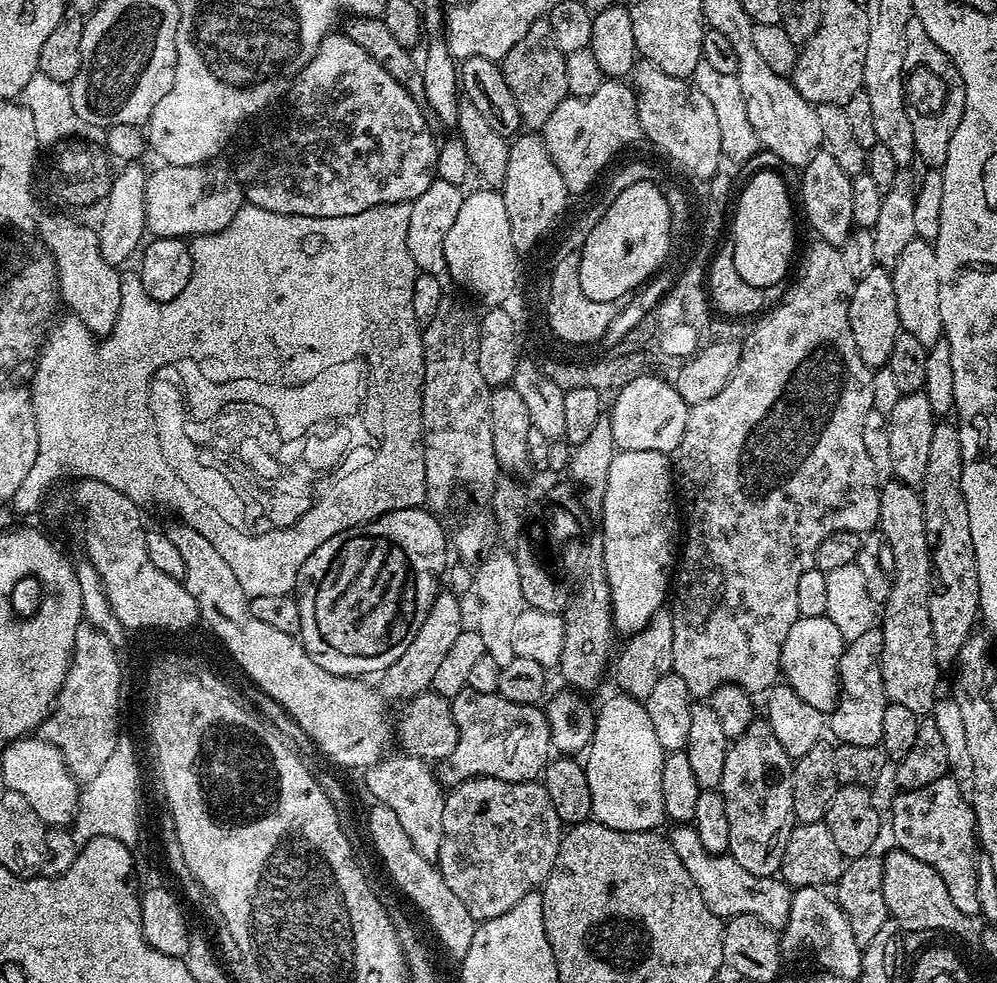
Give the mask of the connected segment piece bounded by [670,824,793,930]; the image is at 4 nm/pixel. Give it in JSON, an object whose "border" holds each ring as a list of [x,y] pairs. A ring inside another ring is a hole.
{"border":[[[677,824],[671,829],[670,839],[674,846],[674,852],[678,858],[682,858],[682,866],[690,878],[694,878],[694,886],[698,886],[698,894],[706,902],[710,910],[721,918],[729,916],[741,916],[750,914],[766,926],[777,930],[783,930],[790,918],[790,902],[792,901],[793,889],[776,876],[759,876],[750,874],[750,870],[738,866],[734,858],[727,854],[711,856],[702,846],[702,838],[698,838],[695,827],[692,824]]]}

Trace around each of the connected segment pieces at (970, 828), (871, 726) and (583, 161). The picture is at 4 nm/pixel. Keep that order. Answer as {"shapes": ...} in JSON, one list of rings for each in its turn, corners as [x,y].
{"shapes":[[[[951,775],[938,778],[938,782],[930,782],[930,786],[922,786],[921,788],[913,788],[911,790],[897,791],[897,796],[892,800],[892,836],[895,847],[906,850],[906,854],[914,854],[914,858],[920,858],[922,862],[926,862],[930,866],[934,866],[934,870],[938,870],[938,874],[942,878],[942,882],[946,882],[946,886],[950,890],[950,898],[954,898],[954,906],[958,906],[958,910],[962,910],[962,914],[976,918],[980,916],[980,907],[978,906],[978,874],[976,873],[976,857],[978,855],[978,845],[976,843],[976,819],[972,813],[972,805],[969,797],[962,789],[961,781],[952,779]]],[[[874,626],[859,638],[847,641],[840,659],[840,700],[827,717],[826,728],[841,744],[874,746],[882,738],[882,714],[890,703],[882,682],[882,630]]],[[[620,78],[605,79],[598,90],[589,96],[569,96],[567,95],[558,106],[550,118],[546,119],[546,124],[542,129],[542,139],[554,166],[558,166],[558,174],[566,182],[569,193],[584,192],[600,176],[600,171],[623,150],[627,144],[632,144],[636,139],[641,139],[640,123],[638,122],[638,110],[636,109],[636,93],[632,91],[631,83]]]]}

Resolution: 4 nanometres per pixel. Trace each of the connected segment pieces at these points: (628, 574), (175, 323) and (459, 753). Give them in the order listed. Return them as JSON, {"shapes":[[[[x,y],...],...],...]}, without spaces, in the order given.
{"shapes":[[[[626,450],[617,451],[614,462],[610,462],[610,478],[606,478],[606,498],[604,499],[604,514],[599,521],[599,531],[604,537],[604,569],[606,570],[606,582],[610,586],[612,595],[612,627],[617,633],[631,634],[642,630],[650,622],[654,613],[661,611],[666,604],[664,591],[669,591],[674,580],[674,565],[678,560],[678,504],[672,501],[672,488],[674,492],[674,468],[669,457],[663,452],[654,450]]],[[[245,203],[244,207],[234,214],[234,218],[228,226],[217,232],[211,232],[205,236],[197,236],[191,241],[192,250],[192,273],[190,282],[186,282],[186,290],[178,294],[170,304],[163,304],[157,300],[151,300],[140,285],[135,275],[125,275],[120,282],[121,302],[118,316],[112,326],[112,331],[99,340],[81,320],[75,316],[65,315],[65,320],[60,320],[52,328],[52,333],[43,337],[39,345],[38,355],[35,357],[36,369],[32,372],[32,405],[34,406],[34,418],[38,426],[38,458],[36,465],[26,474],[22,486],[12,495],[11,507],[32,508],[40,500],[40,495],[48,486],[48,468],[73,468],[80,472],[81,477],[106,482],[106,486],[114,486],[126,498],[133,500],[135,504],[147,506],[147,504],[161,504],[172,512],[177,512],[179,519],[189,524],[202,538],[210,541],[210,546],[222,554],[222,558],[238,574],[238,586],[242,586],[245,594],[251,598],[258,594],[289,594],[295,589],[296,579],[300,577],[302,566],[326,538],[334,538],[334,534],[342,534],[342,530],[350,530],[359,524],[365,524],[376,520],[382,514],[402,510],[403,508],[418,508],[425,503],[424,496],[429,495],[426,486],[426,466],[424,465],[424,441],[422,433],[422,390],[424,389],[424,337],[421,325],[414,318],[414,305],[410,302],[414,294],[414,278],[417,276],[414,258],[406,250],[406,226],[410,226],[410,203],[406,204],[383,204],[374,206],[370,210],[362,210],[362,214],[350,214],[346,218],[306,218],[305,216],[287,216],[286,214],[274,214],[270,210],[262,210],[258,206]]],[[[470,687],[451,697],[450,703],[458,730],[458,742],[438,768],[445,785],[455,786],[476,776],[522,782],[536,780],[543,773],[553,751],[552,735],[543,707],[510,702],[497,691],[479,692]]]]}

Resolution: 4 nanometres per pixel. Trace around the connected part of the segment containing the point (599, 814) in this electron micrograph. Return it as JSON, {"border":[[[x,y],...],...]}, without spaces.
{"border":[[[615,694],[596,712],[596,729],[586,749],[586,778],[590,781],[592,814],[596,823],[623,832],[651,832],[665,819],[662,766],[666,755],[658,743],[650,714],[633,696]]]}

